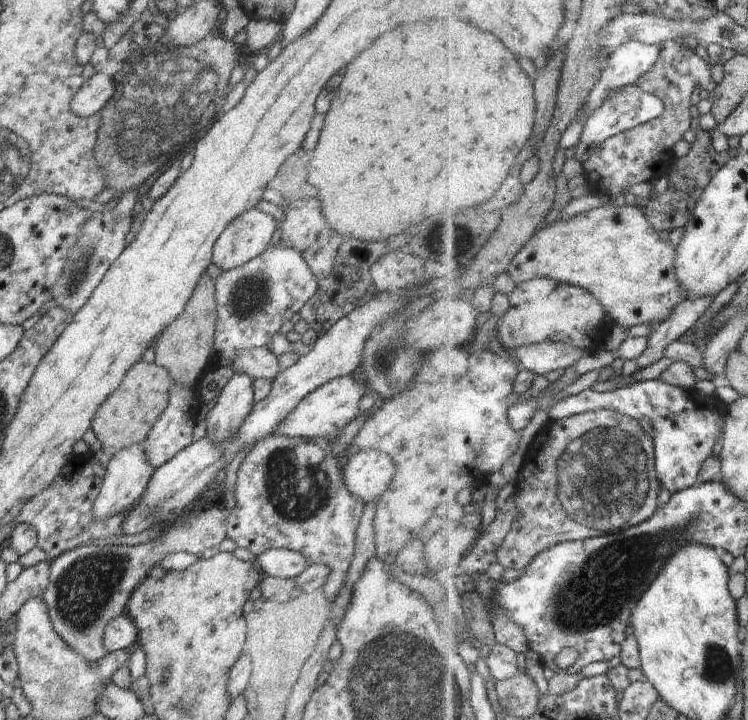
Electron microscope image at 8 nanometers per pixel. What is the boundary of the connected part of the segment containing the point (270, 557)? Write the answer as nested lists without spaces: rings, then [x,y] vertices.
[[[271,548],[256,557],[262,575],[278,578],[295,578],[306,570],[308,562],[302,553],[288,548]]]

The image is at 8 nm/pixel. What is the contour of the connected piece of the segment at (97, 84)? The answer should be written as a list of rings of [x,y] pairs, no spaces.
[[[100,71],[95,72],[90,78],[85,79],[78,94],[72,98],[70,108],[80,118],[88,118],[101,111],[110,102],[114,92],[114,78]]]

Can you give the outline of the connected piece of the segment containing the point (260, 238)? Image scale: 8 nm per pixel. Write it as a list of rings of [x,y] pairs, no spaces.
[[[256,207],[247,210],[218,237],[213,248],[213,264],[222,272],[246,264],[267,249],[276,231],[276,219],[272,215]]]

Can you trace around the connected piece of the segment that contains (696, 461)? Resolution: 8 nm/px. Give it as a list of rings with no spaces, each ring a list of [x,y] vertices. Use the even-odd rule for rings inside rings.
[[[651,379],[638,383],[631,382],[624,388],[608,391],[607,393],[587,389],[578,394],[567,396],[562,400],[559,400],[550,408],[548,413],[554,419],[564,419],[576,414],[584,414],[584,412],[610,407],[641,420],[649,418],[654,424],[656,430],[655,442],[657,444],[658,476],[661,479],[663,486],[673,495],[700,484],[701,472],[705,462],[709,460],[712,454],[714,454],[716,442],[718,442],[718,438],[722,436],[722,432],[724,432],[726,426],[727,405],[722,400],[717,396],[704,395],[695,387],[680,388],[680,386],[672,386],[672,384],[663,382],[660,379]]]

